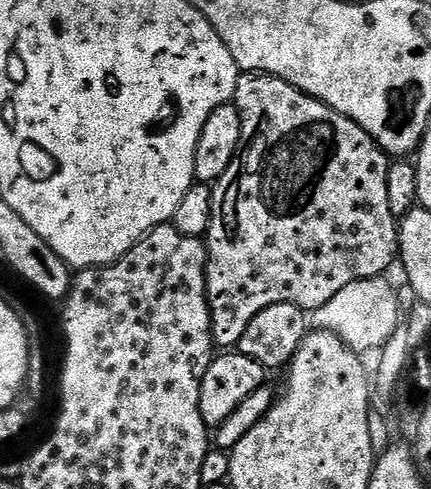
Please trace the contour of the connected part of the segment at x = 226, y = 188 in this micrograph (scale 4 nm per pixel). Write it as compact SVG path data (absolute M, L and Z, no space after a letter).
M246 72L236 77L234 103L240 112L240 147L230 166L215 181L212 193L212 219L206 233L206 291L208 310L212 314L212 330L217 345L239 345L246 326L259 312L275 304L293 304L313 310L329 302L338 290L350 282L381 277L392 262L398 259L398 217L390 212L387 202L389 157L376 145L374 138L350 118L338 114L330 106L298 90L290 82L273 76Z

